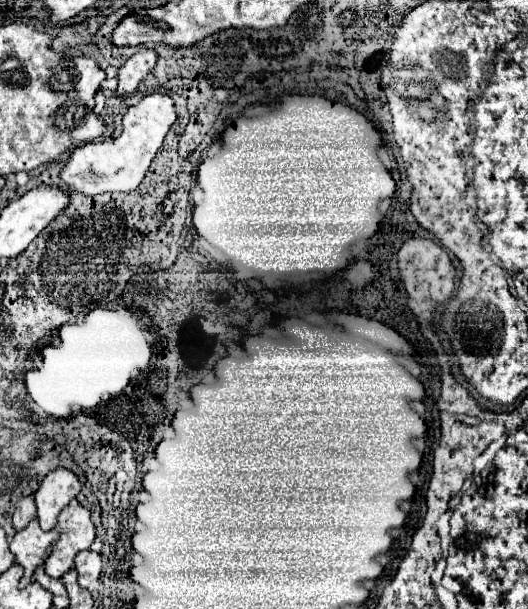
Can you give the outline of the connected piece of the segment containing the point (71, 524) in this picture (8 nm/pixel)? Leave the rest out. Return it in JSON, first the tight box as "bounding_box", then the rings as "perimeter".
{"bounding_box":[44,502,96,578],"perimeter":[[[78,502],[68,504],[58,516],[60,538],[46,558],[44,568],[52,578],[60,578],[74,566],[74,556],[80,550],[88,550],[96,536],[96,526],[90,518],[90,510]]]}

